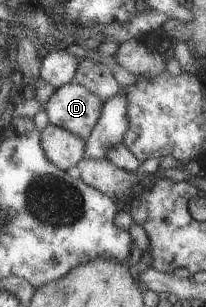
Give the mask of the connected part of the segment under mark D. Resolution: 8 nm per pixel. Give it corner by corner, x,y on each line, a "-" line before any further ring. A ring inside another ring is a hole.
70,83
56,90
46,110
50,124
89,139
102,118
104,104
89,88

